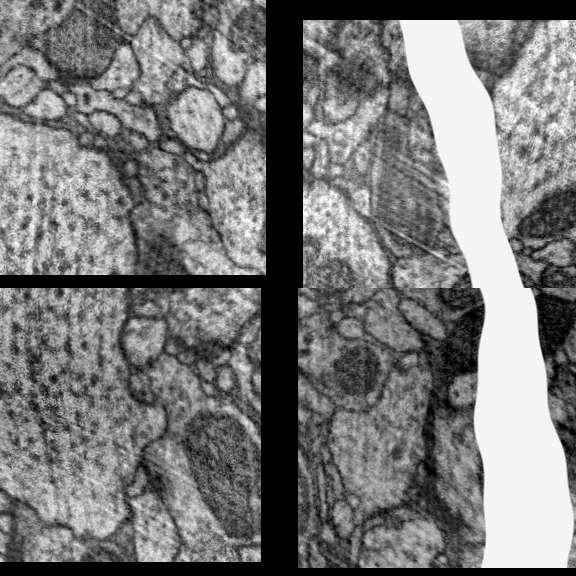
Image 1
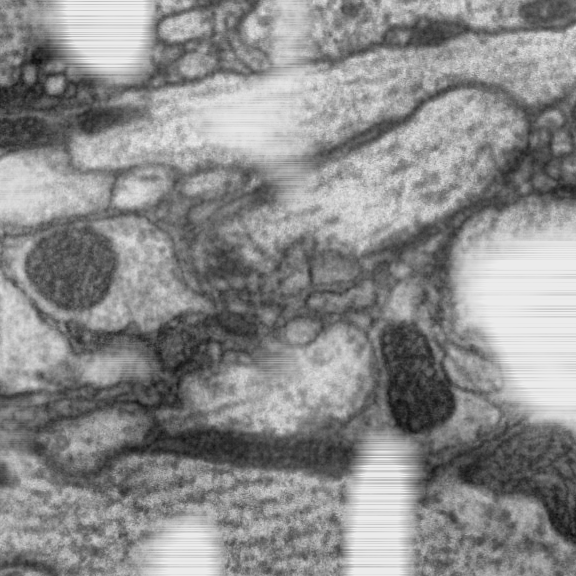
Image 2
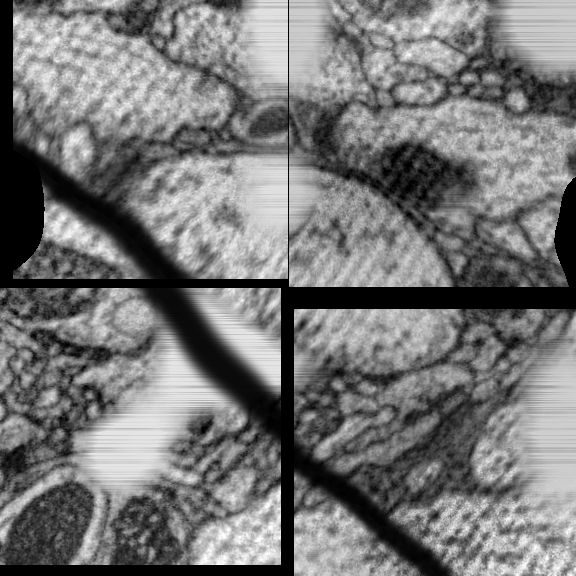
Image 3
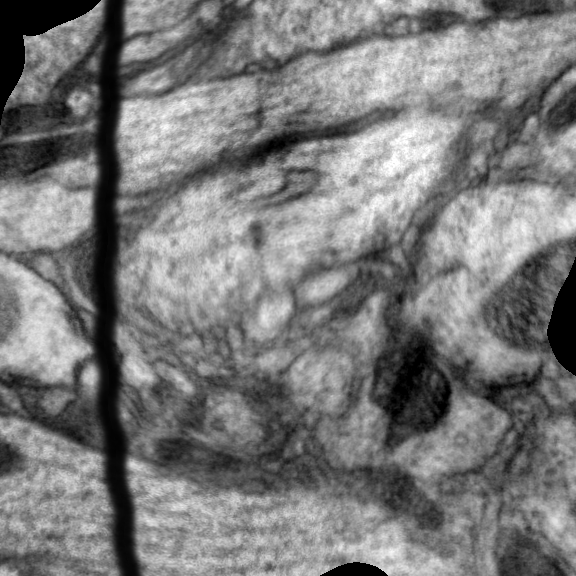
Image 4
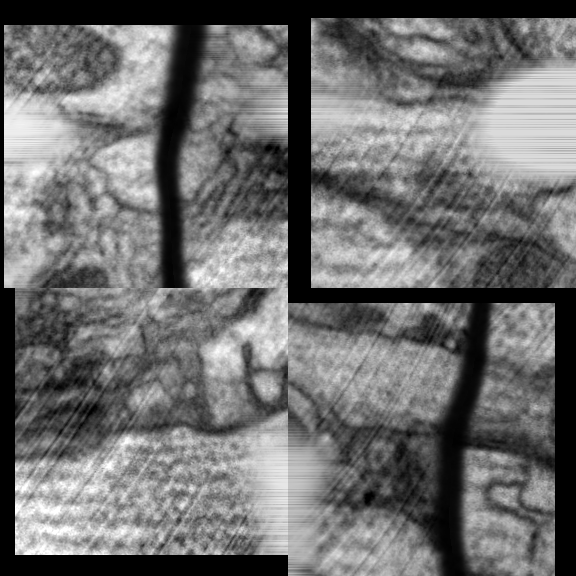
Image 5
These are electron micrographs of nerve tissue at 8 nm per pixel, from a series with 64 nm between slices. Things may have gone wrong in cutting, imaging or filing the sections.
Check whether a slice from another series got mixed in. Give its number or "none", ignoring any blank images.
1

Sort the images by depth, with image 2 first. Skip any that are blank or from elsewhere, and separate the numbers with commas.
2, 4, 5, 3

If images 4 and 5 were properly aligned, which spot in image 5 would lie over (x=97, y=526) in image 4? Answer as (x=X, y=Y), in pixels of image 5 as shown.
(x=218, y=511)

